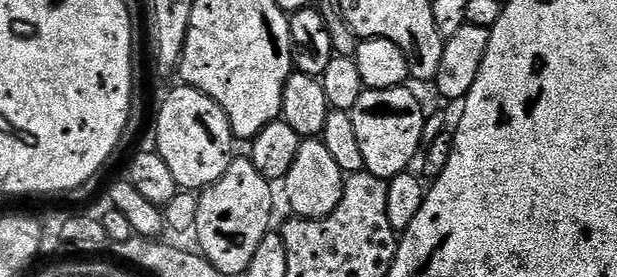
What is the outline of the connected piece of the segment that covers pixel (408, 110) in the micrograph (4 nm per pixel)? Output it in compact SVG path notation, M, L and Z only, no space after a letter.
M407 86L389 90L368 88L361 98L357 98L357 106L353 106L350 111L353 127L357 130L357 142L361 145L361 155L365 157L364 169L385 181L408 171L424 147L425 111L409 89Z

